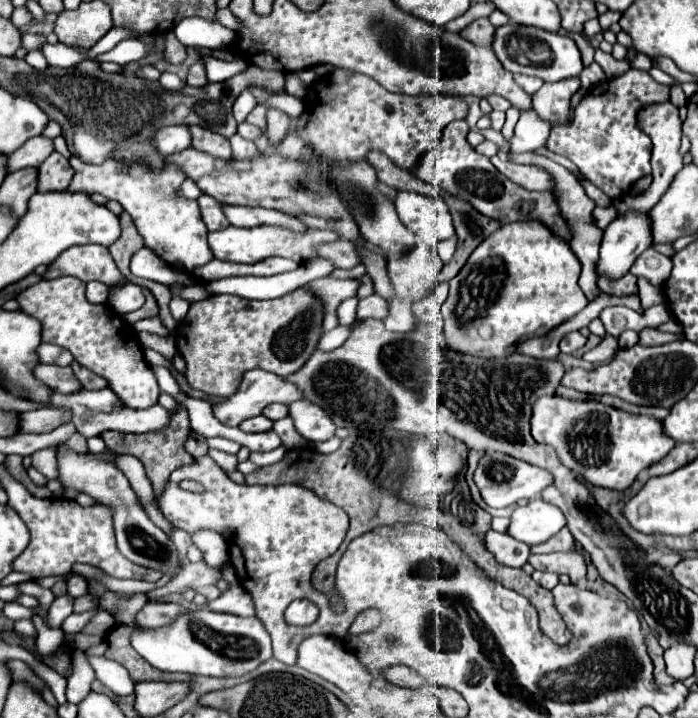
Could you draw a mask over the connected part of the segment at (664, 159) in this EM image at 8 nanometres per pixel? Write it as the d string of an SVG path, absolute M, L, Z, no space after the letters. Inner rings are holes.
M656 102L656 104L646 104L640 108L638 112L638 126L642 132L646 132L652 140L652 176L654 182L652 186L640 194L626 194L614 200L614 208L618 214L626 214L630 210L634 212L648 212L662 196L664 192L670 188L672 180L676 178L676 174L682 170L682 156L678 154L680 148L680 138L682 138L682 120L680 120L680 112L678 106L674 106L672 102Z

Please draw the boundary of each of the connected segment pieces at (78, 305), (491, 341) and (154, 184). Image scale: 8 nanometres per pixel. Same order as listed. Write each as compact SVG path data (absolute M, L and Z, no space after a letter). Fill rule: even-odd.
M58 276L52 280L40 280L16 296L20 310L42 322L44 342L62 346L74 354L74 360L98 376L106 378L110 388L130 408L146 408L158 400L156 378L144 362L142 346L134 334L134 328L114 314L110 304L90 304L84 296L84 282L74 276Z
M512 222L490 234L466 260L462 270L448 282L450 292L442 306L446 322L446 344L458 354L476 358L512 356L520 342L542 338L556 326L576 316L586 304L586 296L578 286L580 264L564 240L558 240L546 226L538 222Z
M76 156L70 158L70 166L74 168L74 178L68 186L68 192L88 192L88 194L98 192L108 200L118 200L122 208L132 216L138 232L144 238L144 244L170 266L192 272L194 266L208 264L214 258L206 242L208 228L202 220L198 202L178 198L176 196L178 188L164 188L164 184L170 184L170 182L182 184L186 180L186 176L178 172L178 168L166 168L164 164L162 170L152 172L142 164L134 164L132 168L130 166L126 168L116 160L106 160L104 164L92 166L82 162Z

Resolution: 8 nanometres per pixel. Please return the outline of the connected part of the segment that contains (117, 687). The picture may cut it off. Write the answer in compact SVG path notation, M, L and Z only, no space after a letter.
M88 656L88 662L94 668L96 678L108 690L112 690L116 696L132 694L136 684L130 680L130 674L128 674L128 670L122 664L114 662L114 660L108 660L106 656Z

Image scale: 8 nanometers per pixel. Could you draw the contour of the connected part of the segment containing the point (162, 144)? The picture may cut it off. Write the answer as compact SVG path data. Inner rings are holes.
M166 126L160 128L154 138L152 138L154 148L158 150L158 154L168 156L174 152L182 152L190 146L190 132L188 126Z

